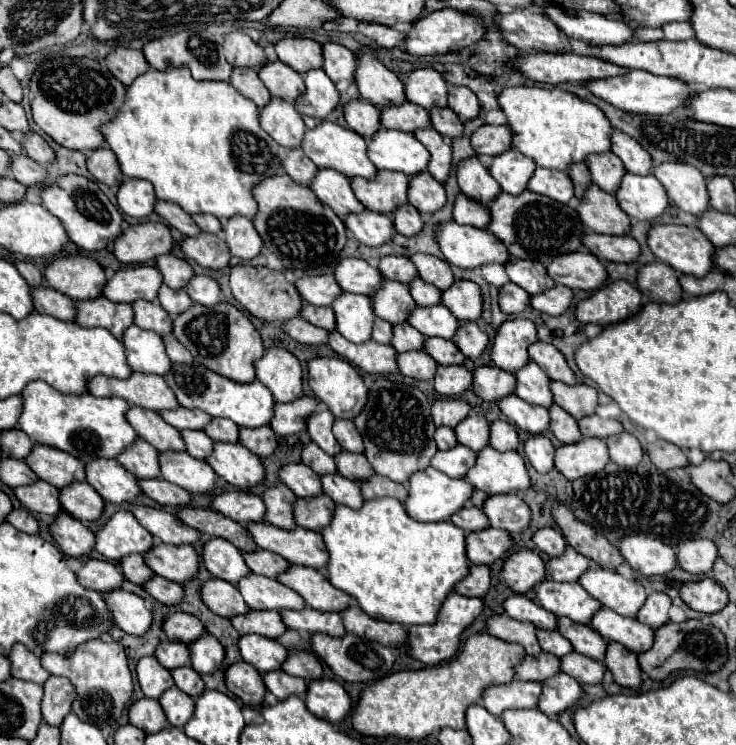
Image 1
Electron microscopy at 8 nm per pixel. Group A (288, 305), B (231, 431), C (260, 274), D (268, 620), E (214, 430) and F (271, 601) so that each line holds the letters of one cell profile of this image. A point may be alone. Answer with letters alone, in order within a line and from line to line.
A C
B E
D
F

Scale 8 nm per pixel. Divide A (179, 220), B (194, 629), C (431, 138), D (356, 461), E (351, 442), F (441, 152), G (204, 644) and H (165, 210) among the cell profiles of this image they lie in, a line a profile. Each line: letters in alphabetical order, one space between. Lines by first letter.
A H
B
C F
D
E
G

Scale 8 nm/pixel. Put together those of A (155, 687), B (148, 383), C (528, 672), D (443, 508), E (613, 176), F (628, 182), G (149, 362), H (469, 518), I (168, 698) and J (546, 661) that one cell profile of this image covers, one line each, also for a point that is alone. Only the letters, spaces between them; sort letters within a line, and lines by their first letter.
A
B
C J
D
E
F
G
H
I

